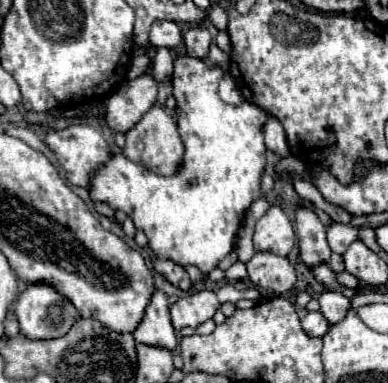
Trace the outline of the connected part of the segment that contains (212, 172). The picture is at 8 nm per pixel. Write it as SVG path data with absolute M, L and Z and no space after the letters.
M177 53L171 85L173 97L177 101L177 127L181 139L185 139L185 159L179 173L173 177L161 177L119 153L113 155L111 161L93 175L93 185L89 189L93 201L105 201L113 209L125 211L133 219L135 227L147 235L149 247L159 259L173 259L181 265L195 265L203 275L213 271L219 261L233 251L237 231L249 205L253 199L263 197L259 181L265 171L267 147L263 143L263 125L267 121L267 113L257 105L227 105L217 93L223 75L227 75L227 69L221 65L213 65L187 53Z

